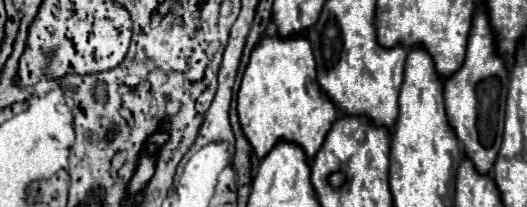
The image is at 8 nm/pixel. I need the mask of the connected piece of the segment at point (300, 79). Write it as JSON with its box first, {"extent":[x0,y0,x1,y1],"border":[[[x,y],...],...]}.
{"extent":[237,36,339,162],"border":[[[279,36],[261,38],[251,54],[237,94],[237,112],[243,134],[259,160],[263,160],[279,142],[291,142],[297,144],[305,152],[307,162],[311,162],[323,146],[331,124],[339,118],[337,108],[325,98],[317,84],[315,60],[305,36],[291,40]]]}

